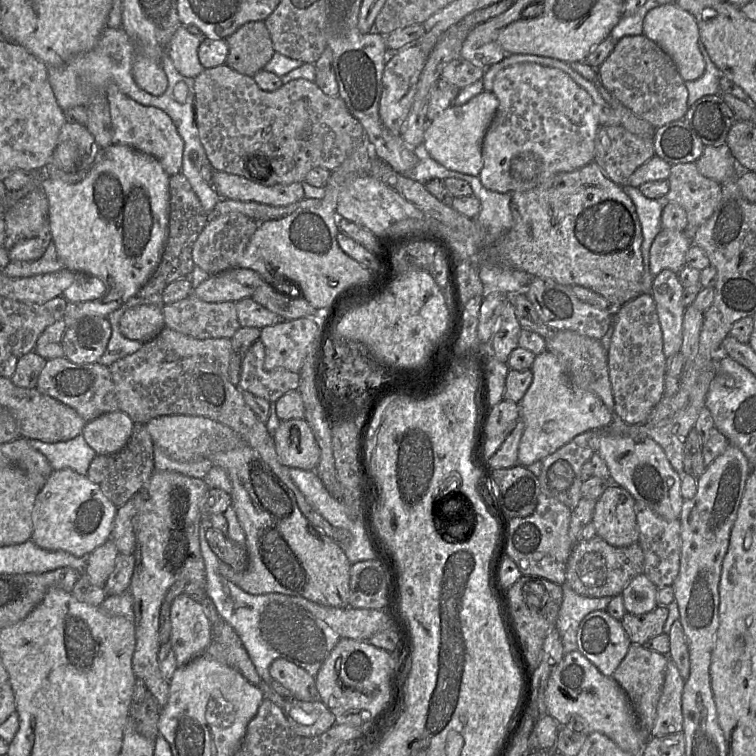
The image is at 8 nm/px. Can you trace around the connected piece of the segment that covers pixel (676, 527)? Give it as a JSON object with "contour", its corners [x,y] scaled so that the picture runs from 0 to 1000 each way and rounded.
{"contour":[[[840,663],[844,718],[852,731],[851,758],[869,776],[888,775],[898,758],[901,733],[899,688],[881,688],[870,683],[851,664]]]}

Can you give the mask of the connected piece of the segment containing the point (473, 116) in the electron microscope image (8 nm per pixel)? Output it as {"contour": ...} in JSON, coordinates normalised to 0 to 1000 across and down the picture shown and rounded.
{"contour":[[[638,120],[612,139],[597,139],[574,159],[566,160],[561,175],[561,193],[567,208],[589,222],[632,233],[638,221],[638,189],[660,134],[652,122]]]}

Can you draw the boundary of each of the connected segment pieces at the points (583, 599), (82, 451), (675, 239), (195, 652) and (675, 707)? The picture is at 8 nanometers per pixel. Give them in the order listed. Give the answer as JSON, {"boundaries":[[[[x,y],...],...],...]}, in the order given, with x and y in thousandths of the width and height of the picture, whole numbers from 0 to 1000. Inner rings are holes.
{"boundaries":[[[[749,770],[743,772],[745,795],[735,832],[745,852],[746,866],[763,860],[763,835],[770,819],[782,810],[802,807],[811,790],[783,791],[762,784]]],[[[106,574],[90,583],[61,586],[37,581],[38,587],[56,599],[71,623],[86,619],[114,628],[120,610],[128,602]]],[[[874,303],[860,328],[860,360],[864,366],[884,356],[894,362],[907,351],[907,336],[915,324],[915,308],[907,304]]],[[[239,784],[225,803],[224,849],[239,882],[271,862],[280,848],[280,824],[265,796]]],[[[884,869],[878,906],[861,967],[864,975],[903,968],[902,915],[905,905],[906,901],[896,882]]]]}

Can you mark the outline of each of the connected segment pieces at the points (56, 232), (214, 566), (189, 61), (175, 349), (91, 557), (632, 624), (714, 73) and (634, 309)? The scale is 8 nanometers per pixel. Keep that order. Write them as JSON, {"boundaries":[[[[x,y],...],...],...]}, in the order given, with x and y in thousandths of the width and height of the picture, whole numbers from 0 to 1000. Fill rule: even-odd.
{"boundaries":[[[[165,192],[132,196],[127,210],[102,242],[61,235],[53,250],[63,265],[65,299],[69,319],[85,354],[101,361],[131,368],[140,377],[136,393],[111,401],[91,402],[85,417],[87,433],[114,418],[142,418],[179,393],[208,354],[222,312],[224,231],[200,205]]],[[[265,689],[263,721],[271,749],[272,784],[291,816],[303,824],[316,841],[345,899],[358,907],[361,897],[357,894],[356,882],[369,870],[389,877],[418,896],[450,841],[429,821],[388,796],[389,788],[370,784],[333,787],[310,772],[306,766],[312,757],[294,743],[276,724],[271,712],[274,697],[274,689]]],[[[239,33],[221,58],[218,69],[241,101],[258,103],[271,93],[262,77],[266,56],[266,49],[253,45]]],[[[217,433],[201,450],[189,454],[179,467],[165,471],[144,484],[152,511],[156,542],[167,546],[176,560],[193,561],[200,554],[217,549],[267,550],[290,558],[310,569],[319,581],[339,595],[347,607],[364,623],[376,640],[390,653],[393,668],[399,680],[417,697],[443,716],[454,728],[464,718],[462,702],[440,697],[405,661],[389,640],[382,627],[382,618],[376,616],[366,602],[362,577],[357,575],[352,562],[344,557],[327,536],[320,522],[321,516],[310,511],[303,503],[303,481],[307,452],[303,447],[258,448]]],[[[144,712],[114,737],[111,759],[120,772],[131,776],[139,775],[143,762],[151,753],[156,733],[157,729]]],[[[870,802],[861,810],[839,813],[828,810],[821,825],[837,852],[849,853],[858,845],[877,837],[884,815],[882,802]]],[[[927,53],[925,56],[925,65],[933,79],[934,93],[925,104],[906,107],[910,119],[910,143],[931,127],[952,124],[952,104],[955,102],[955,94],[942,82],[934,62]]],[[[860,388],[847,389],[823,403],[811,418],[812,438],[804,463],[804,489],[813,538],[812,549],[832,562],[856,557],[865,537],[878,524],[881,472],[876,438]]]]}

